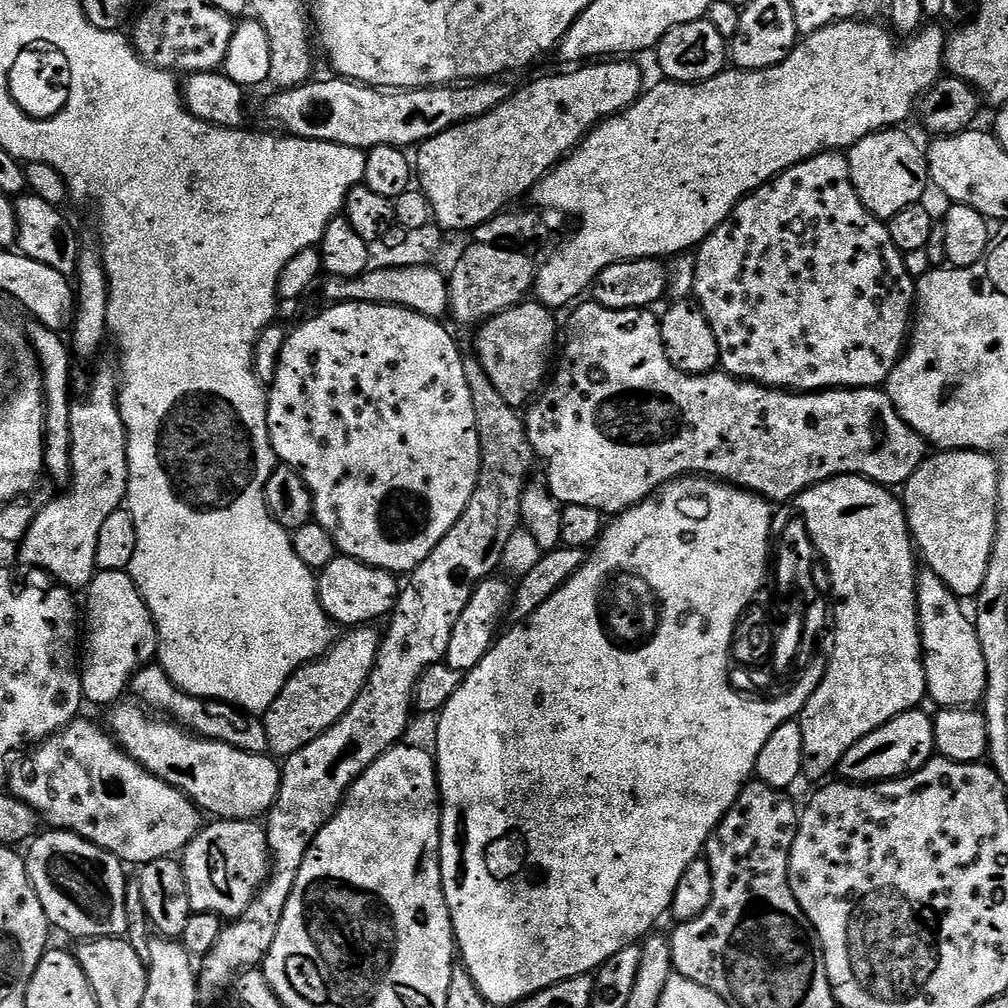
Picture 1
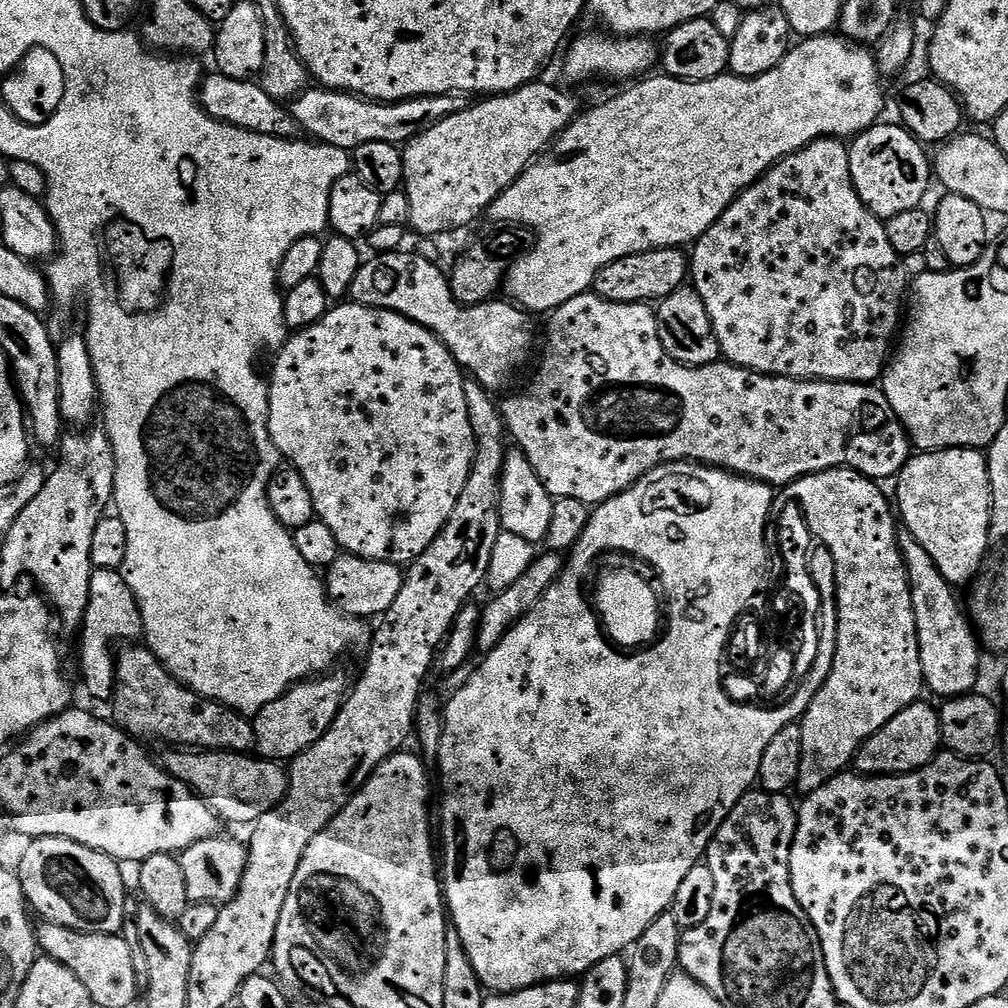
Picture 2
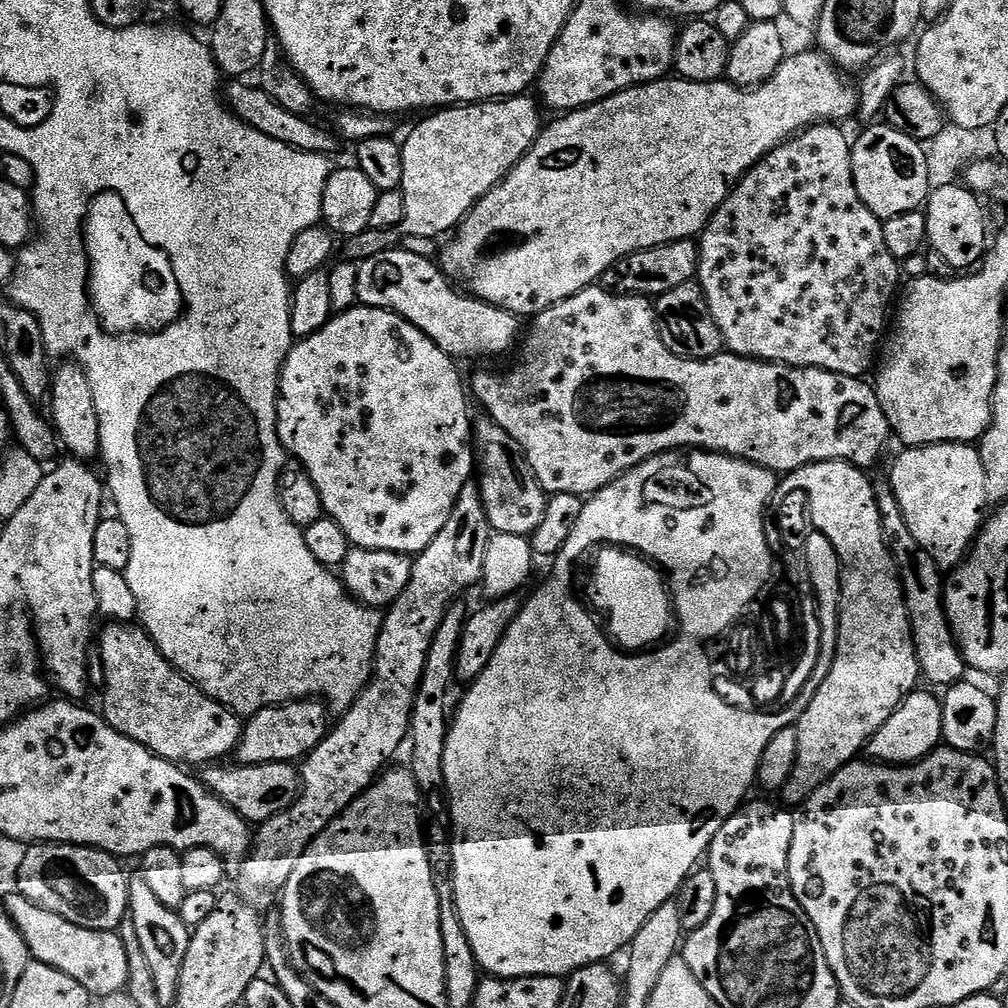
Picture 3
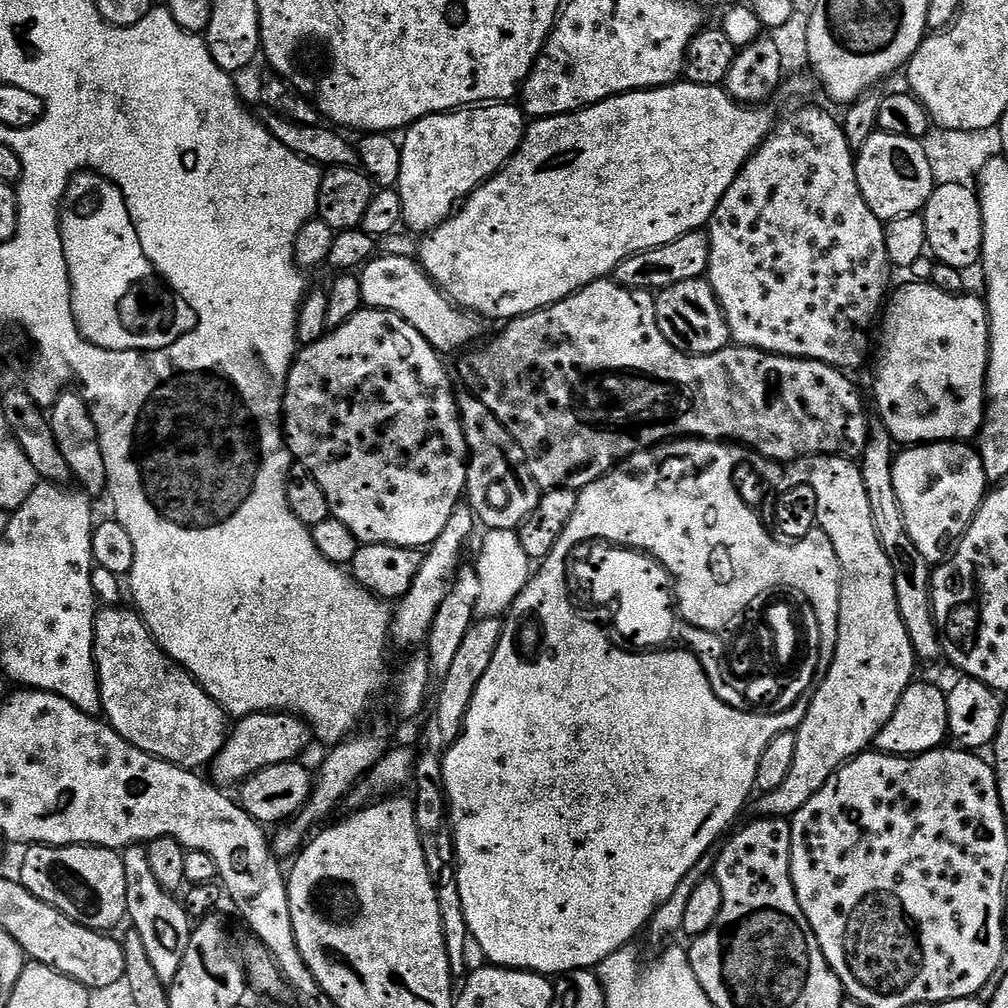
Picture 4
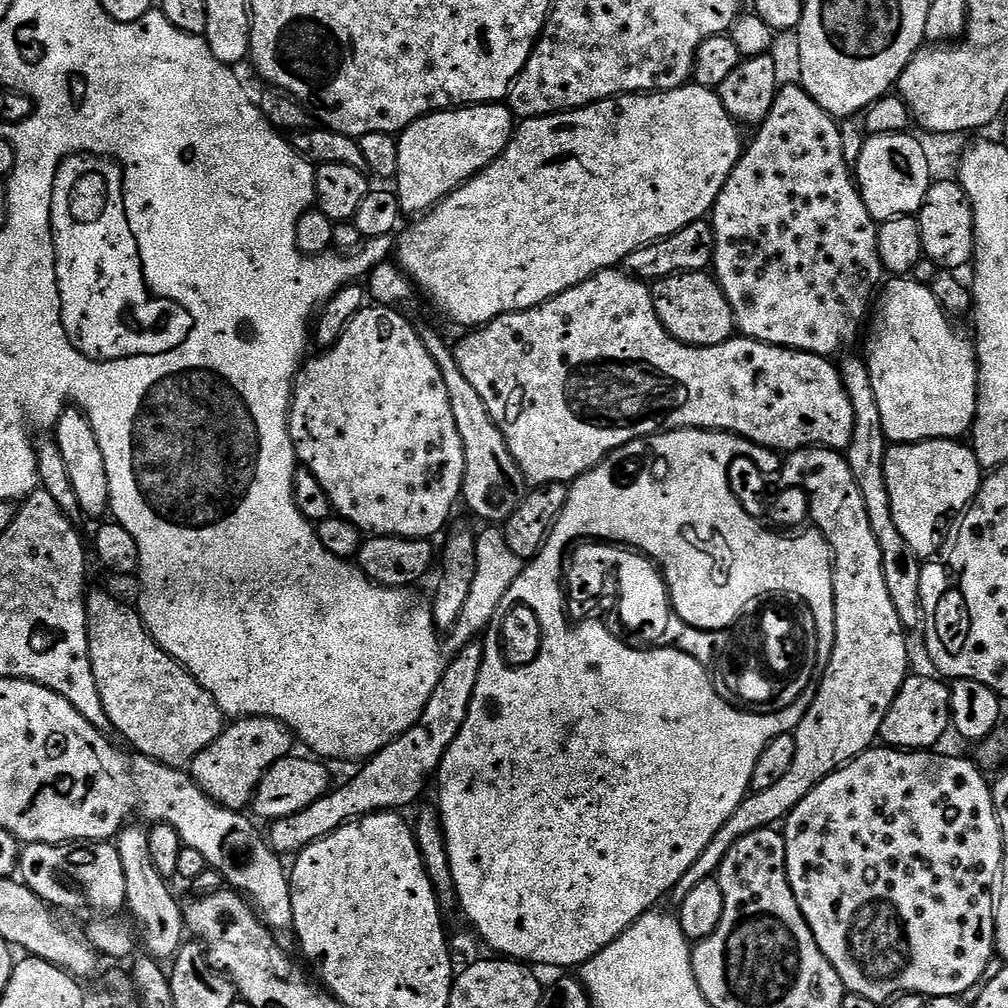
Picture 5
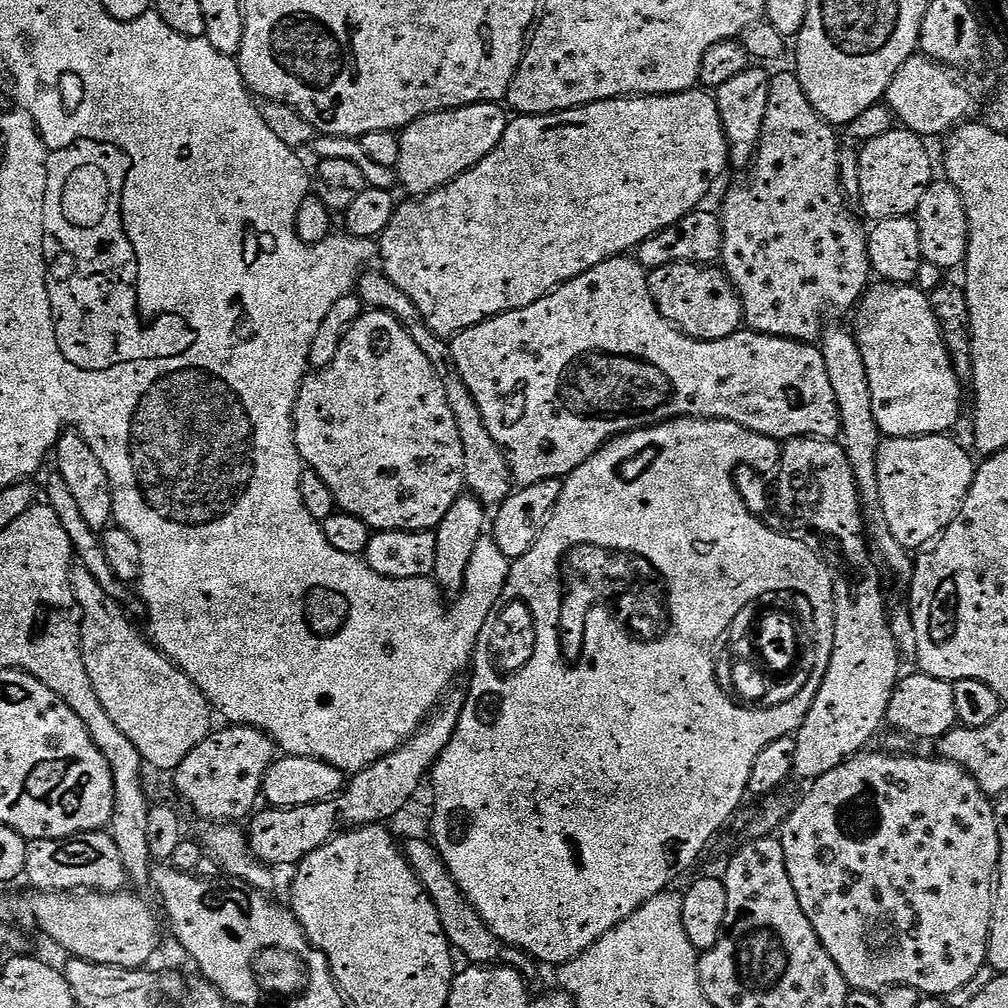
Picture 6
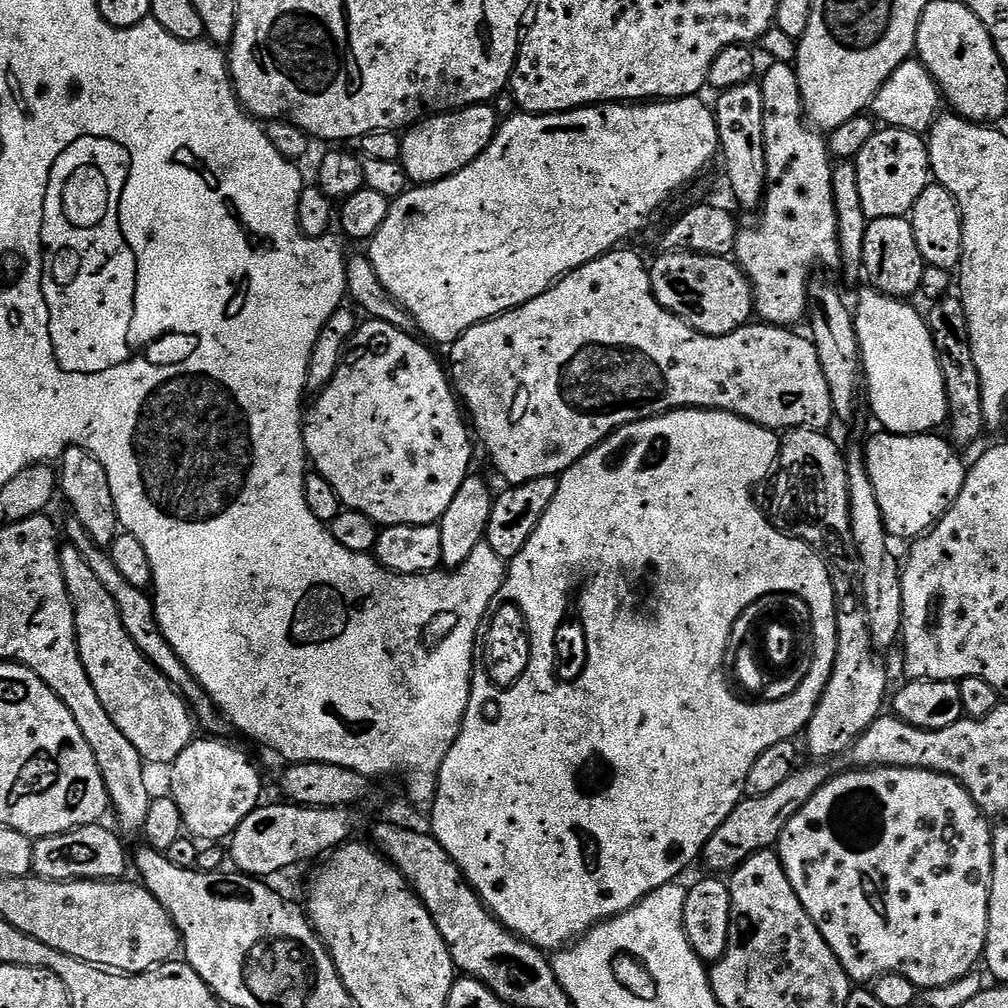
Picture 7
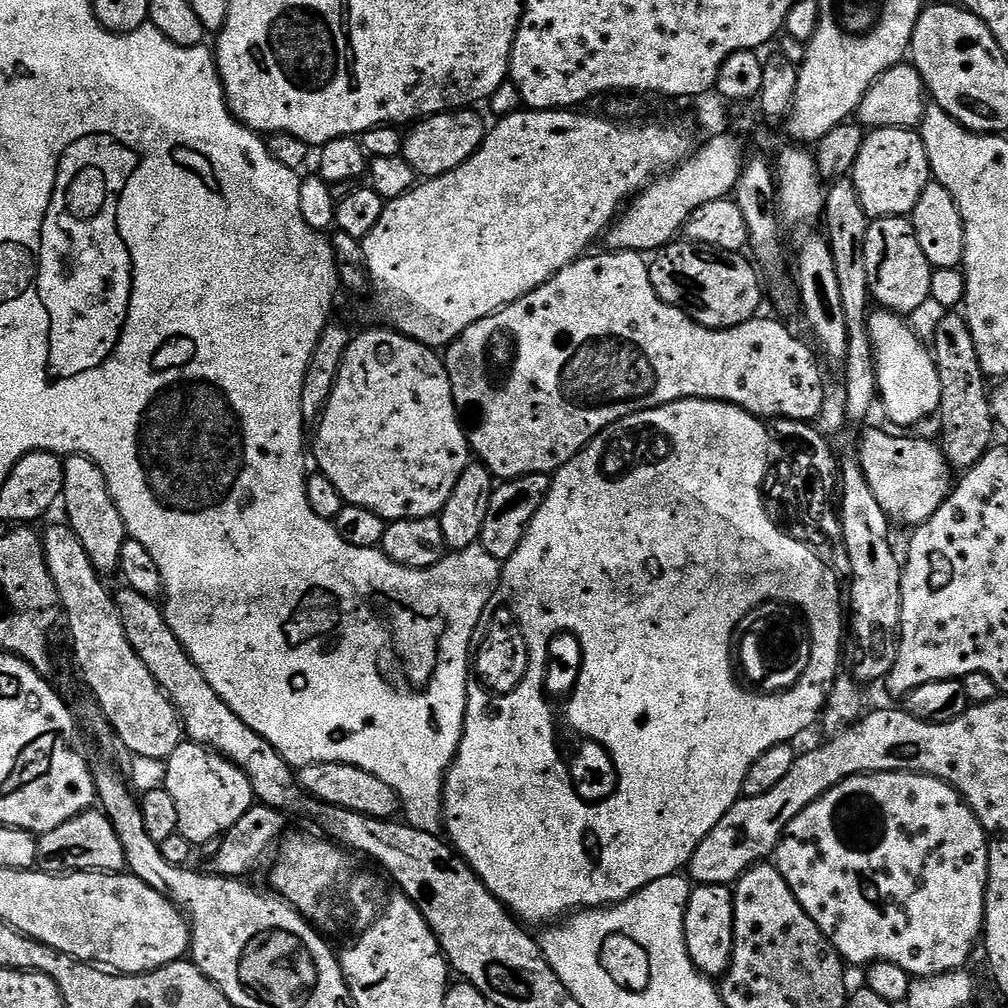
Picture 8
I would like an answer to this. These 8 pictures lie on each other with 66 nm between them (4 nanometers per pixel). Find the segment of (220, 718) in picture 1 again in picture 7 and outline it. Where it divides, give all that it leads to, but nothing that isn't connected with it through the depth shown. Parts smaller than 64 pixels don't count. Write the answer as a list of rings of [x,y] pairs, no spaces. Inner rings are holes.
[[[69,543],[60,549],[62,578],[74,606],[76,645],[82,658],[82,666],[90,677],[90,686],[98,693],[98,702],[106,706],[110,722],[126,734],[127,740],[149,765],[171,766],[190,746],[198,732],[198,724],[188,707],[184,695],[159,672],[151,662],[130,642],[122,618],[118,618],[118,606],[102,582],[90,570],[86,558]]]

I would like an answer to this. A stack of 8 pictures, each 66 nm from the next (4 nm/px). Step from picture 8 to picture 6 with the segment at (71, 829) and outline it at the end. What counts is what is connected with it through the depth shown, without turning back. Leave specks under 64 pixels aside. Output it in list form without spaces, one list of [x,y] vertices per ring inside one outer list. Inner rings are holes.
[[[107,831],[79,832],[67,840],[33,840],[26,850],[26,880],[40,892],[118,892],[125,887],[122,854]]]

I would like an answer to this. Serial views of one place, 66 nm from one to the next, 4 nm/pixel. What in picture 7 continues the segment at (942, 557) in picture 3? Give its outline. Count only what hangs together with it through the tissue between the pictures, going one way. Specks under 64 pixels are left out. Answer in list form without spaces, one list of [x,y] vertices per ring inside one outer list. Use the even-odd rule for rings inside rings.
[[[877,431],[877,436],[869,435],[864,450],[864,461],[868,464],[870,482],[874,482],[874,494],[878,494],[878,506],[882,510],[884,525],[889,537],[915,541],[932,531],[932,528],[954,506],[958,494],[962,494],[966,464],[960,461],[955,447],[940,434],[923,436],[895,436],[892,432]]]

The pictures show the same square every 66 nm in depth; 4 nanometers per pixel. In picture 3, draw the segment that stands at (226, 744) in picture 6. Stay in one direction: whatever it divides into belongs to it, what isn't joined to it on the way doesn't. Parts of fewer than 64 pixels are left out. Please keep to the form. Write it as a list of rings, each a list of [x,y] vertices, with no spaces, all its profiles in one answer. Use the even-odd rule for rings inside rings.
[[[309,698],[290,704],[276,704],[273,708],[258,710],[258,714],[247,717],[240,745],[236,747],[235,759],[242,764],[274,764],[277,762],[296,762],[313,752],[330,731],[330,712],[319,699]]]

